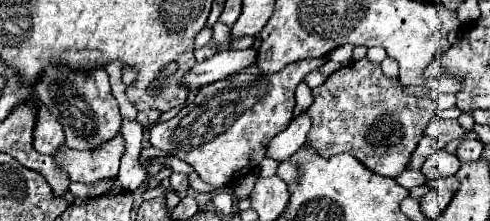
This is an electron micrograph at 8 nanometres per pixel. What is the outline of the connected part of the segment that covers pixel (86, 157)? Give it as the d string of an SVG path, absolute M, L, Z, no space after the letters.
M118 137L110 139L106 147L98 147L98 151L74 151L70 147L62 147L62 151L54 155L54 161L58 161L58 167L66 171L72 181L94 183L116 177L124 153L124 139Z

